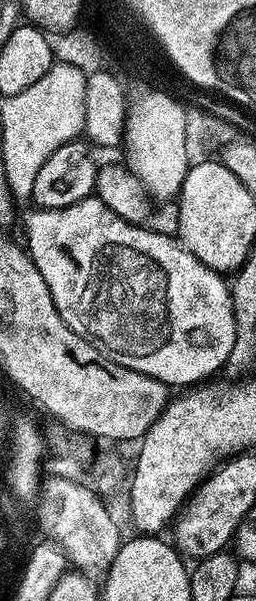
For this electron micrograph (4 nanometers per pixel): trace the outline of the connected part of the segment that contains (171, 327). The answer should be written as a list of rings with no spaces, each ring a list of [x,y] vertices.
[[[90,196],[71,204],[62,210],[42,210],[34,209],[34,214],[25,222],[25,238],[27,251],[33,258],[36,268],[42,273],[43,279],[47,282],[51,296],[54,298],[55,306],[61,314],[66,324],[70,326],[79,336],[94,345],[99,352],[109,358],[115,365],[126,366],[137,373],[145,373],[157,381],[161,381],[169,388],[189,388],[194,384],[201,384],[206,381],[217,369],[228,363],[235,336],[237,335],[237,325],[233,315],[233,296],[227,282],[224,282],[222,275],[216,270],[207,268],[202,264],[190,250],[186,250],[176,237],[168,238],[165,234],[160,234],[157,230],[148,230],[150,227],[145,224],[134,224],[123,220],[123,216],[115,216],[103,200],[95,196]]]

